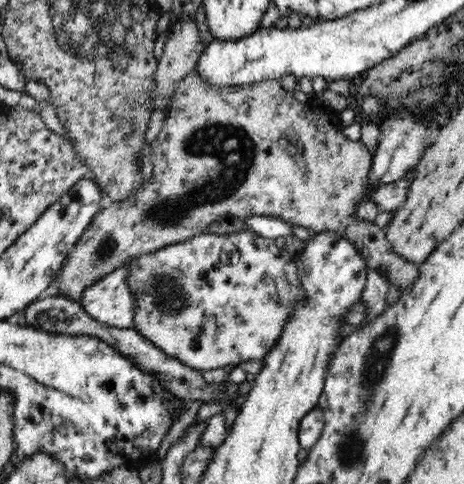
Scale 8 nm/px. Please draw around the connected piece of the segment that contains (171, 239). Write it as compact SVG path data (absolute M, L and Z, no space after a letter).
M198 69L182 77L172 104L166 108L160 134L147 151L154 164L151 183L144 182L144 186L124 202L107 203L66 255L47 294L78 301L86 288L125 266L128 260L191 239L204 232L210 223L230 215L241 219L270 216L303 226L311 233L334 231L346 235L360 249L369 269L382 267L390 283L400 286L401 291L411 287L418 276L417 265L392 250L380 227L356 221L357 202L371 168L370 150L361 140L349 140L341 124L330 120L330 114L302 104L294 90L285 90L279 79L229 87L210 86Z

